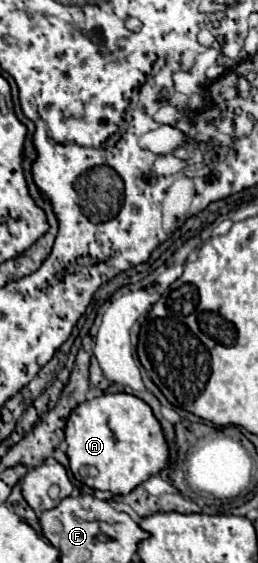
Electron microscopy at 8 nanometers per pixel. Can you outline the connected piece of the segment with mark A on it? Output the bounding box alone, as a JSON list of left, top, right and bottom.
[66,393,170,495]

